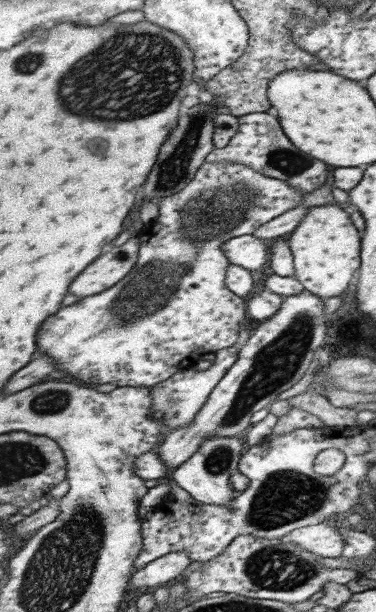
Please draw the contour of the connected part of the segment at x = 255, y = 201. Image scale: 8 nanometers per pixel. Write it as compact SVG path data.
M260 172L256 175L260 175L260 189L242 181L230 187L206 190L192 199L182 213L168 201L170 196L158 202L157 220L147 224L138 234L140 253L136 267L114 287L82 298L52 317L40 335L40 354L54 358L58 362L58 370L84 382L152 388L182 369L194 368L204 355L232 347L240 339L240 331L244 327L251 328L251 317L247 299L236 295L228 287L226 273L232 263L223 245L230 239L254 234L275 217L298 207L304 199L304 192L287 181Z

